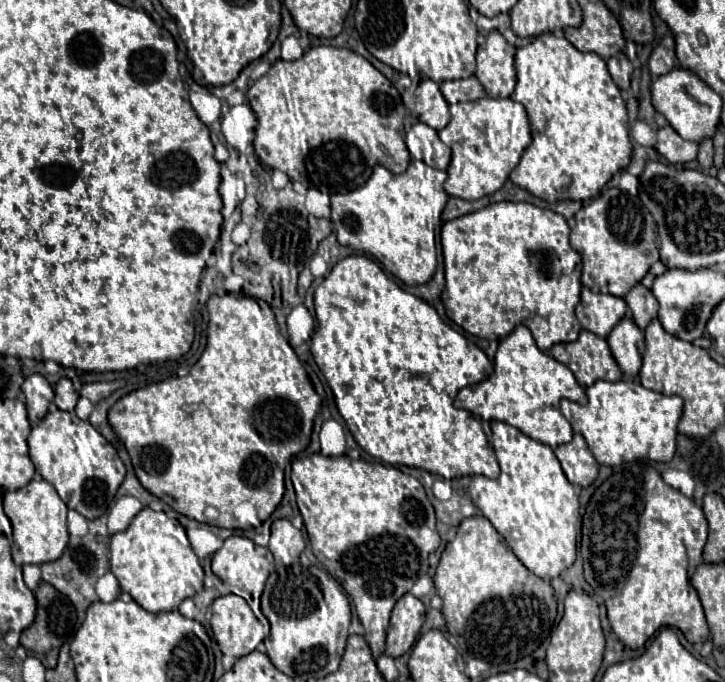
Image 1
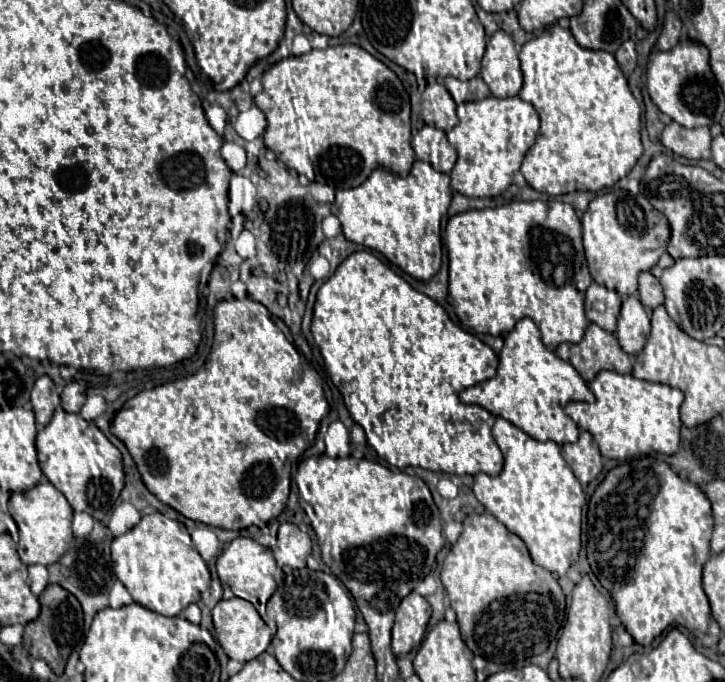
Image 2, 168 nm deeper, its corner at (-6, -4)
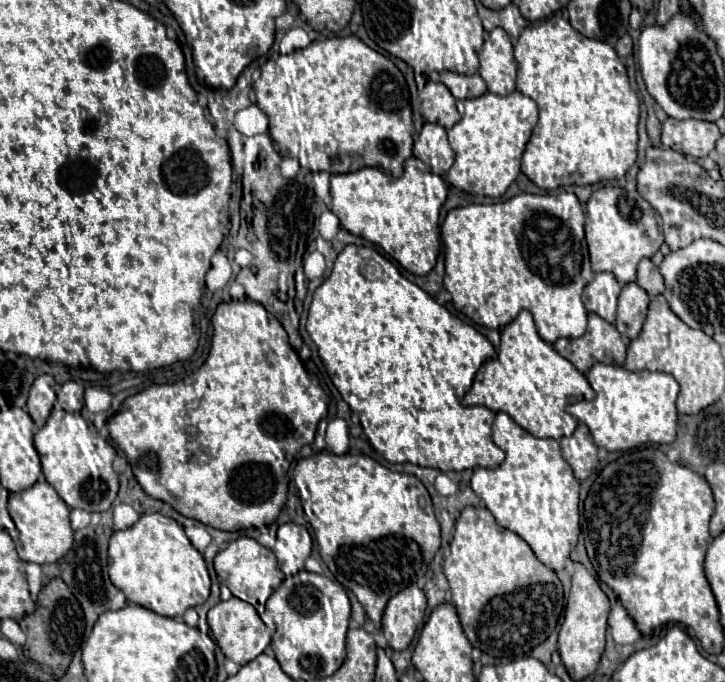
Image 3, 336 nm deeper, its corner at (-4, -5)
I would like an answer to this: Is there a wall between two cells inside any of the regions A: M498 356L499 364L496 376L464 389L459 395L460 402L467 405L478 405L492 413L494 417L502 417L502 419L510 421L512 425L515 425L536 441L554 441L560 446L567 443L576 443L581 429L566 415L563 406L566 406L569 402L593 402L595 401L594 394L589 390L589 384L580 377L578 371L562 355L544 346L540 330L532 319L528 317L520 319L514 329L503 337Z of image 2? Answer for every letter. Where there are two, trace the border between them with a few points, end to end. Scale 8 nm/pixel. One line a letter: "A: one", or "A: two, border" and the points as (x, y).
A: one

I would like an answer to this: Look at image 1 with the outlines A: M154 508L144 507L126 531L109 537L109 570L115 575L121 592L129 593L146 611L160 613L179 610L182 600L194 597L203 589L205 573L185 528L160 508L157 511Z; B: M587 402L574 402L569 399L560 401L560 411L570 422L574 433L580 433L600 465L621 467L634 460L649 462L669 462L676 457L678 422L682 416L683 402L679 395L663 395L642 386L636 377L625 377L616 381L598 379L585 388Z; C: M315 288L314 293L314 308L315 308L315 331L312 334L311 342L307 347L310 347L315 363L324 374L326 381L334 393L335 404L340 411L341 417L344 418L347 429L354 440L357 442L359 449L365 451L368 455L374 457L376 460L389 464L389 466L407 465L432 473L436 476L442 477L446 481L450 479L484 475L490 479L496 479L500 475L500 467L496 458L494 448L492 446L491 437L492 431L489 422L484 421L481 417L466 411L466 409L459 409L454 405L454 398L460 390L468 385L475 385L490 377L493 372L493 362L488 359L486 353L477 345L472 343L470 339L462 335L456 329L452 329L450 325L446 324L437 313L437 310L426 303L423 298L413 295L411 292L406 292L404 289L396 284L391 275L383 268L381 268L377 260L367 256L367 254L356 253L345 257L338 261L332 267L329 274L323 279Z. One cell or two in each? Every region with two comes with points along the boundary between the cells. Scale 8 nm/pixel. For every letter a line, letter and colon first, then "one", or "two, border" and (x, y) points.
A: one
B: one
C: one

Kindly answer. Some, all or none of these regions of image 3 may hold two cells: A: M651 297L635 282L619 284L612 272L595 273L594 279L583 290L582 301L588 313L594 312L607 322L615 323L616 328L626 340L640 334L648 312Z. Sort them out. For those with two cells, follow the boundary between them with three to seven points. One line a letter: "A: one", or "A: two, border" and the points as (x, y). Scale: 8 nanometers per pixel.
A: two, border (622, 285), (616, 301), (615, 322)

